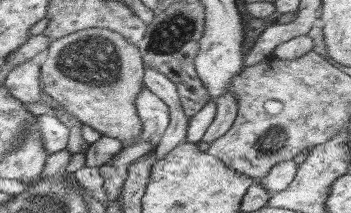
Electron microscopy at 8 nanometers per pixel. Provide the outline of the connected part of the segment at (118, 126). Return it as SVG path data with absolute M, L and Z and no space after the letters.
M91 27L75 31L69 35L50 41L47 56L40 67L41 101L46 103L55 100L64 112L73 115L83 125L98 131L101 136L116 139L120 142L120 149L127 147L138 139L141 122L136 112L134 101L141 91L144 67L142 57L136 44L129 43L118 33L109 29Z

